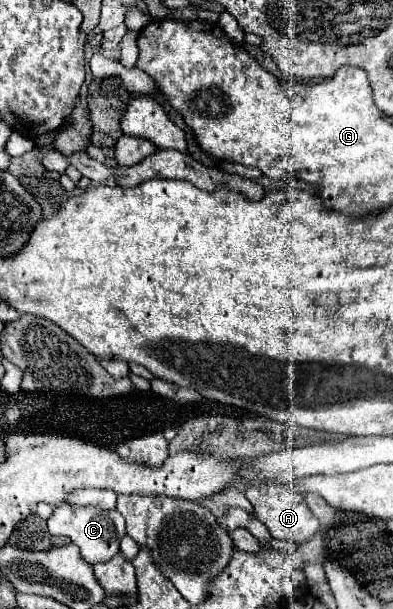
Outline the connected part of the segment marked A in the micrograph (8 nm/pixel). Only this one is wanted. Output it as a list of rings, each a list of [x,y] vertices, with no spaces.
[[[267,484],[267,486],[259,486],[259,488],[247,488],[243,494],[253,504],[255,516],[267,526],[269,534],[277,540],[289,540],[293,544],[305,544],[319,530],[319,520],[315,518],[315,514],[307,506],[305,498],[287,486]]]

